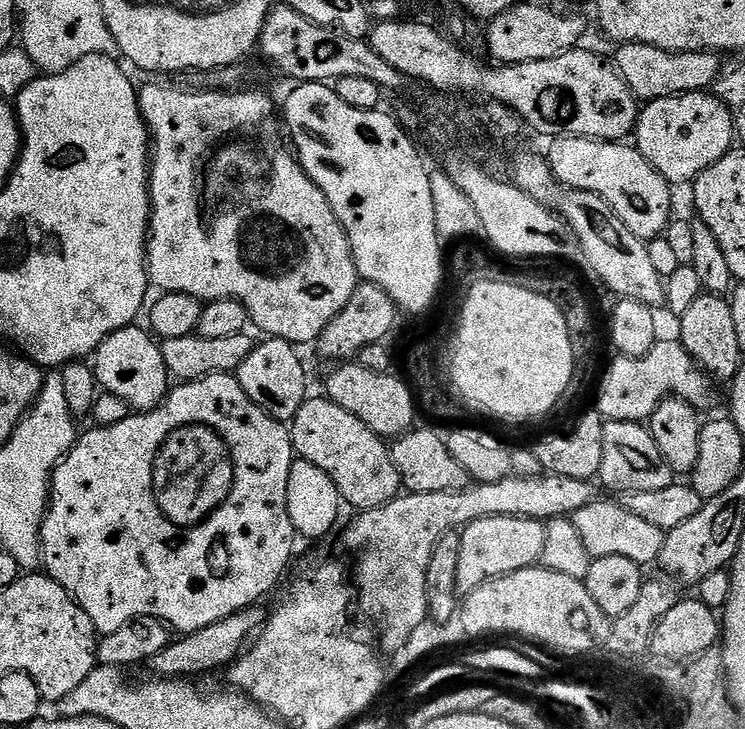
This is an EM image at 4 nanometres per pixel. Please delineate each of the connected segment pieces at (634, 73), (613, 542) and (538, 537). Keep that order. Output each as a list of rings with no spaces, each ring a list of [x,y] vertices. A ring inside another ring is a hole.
[[[621,44],[615,50],[614,67],[640,102],[680,96],[683,92],[703,92],[722,75],[721,57],[714,52],[667,52],[649,44]]]
[[[597,498],[582,506],[571,518],[586,550],[590,550],[593,560],[598,558],[630,558],[630,562],[641,566],[655,565],[662,554],[665,533],[658,526],[645,522],[635,514],[630,514],[615,499]]]
[[[487,516],[475,520],[460,532],[462,554],[458,558],[457,593],[478,590],[487,580],[505,576],[523,568],[531,569],[539,561],[542,546],[546,546],[546,530],[539,520],[525,516]]]

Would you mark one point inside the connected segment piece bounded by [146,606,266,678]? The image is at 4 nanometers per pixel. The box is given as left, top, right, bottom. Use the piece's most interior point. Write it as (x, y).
(213, 647)

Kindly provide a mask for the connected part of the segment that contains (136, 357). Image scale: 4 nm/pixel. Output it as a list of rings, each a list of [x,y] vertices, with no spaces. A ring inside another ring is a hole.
[[[129,326],[110,334],[94,353],[96,383],[101,389],[127,402],[129,409],[149,412],[164,401],[170,391],[170,377],[160,344],[151,331]]]

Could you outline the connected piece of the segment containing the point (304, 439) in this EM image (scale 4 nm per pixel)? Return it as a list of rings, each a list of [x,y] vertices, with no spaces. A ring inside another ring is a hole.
[[[309,398],[290,421],[292,451],[306,462],[314,462],[318,470],[326,470],[340,491],[340,499],[355,510],[377,508],[401,495],[400,475],[392,461],[389,445],[374,434],[366,422],[354,418],[350,410],[342,410],[332,400]]]

